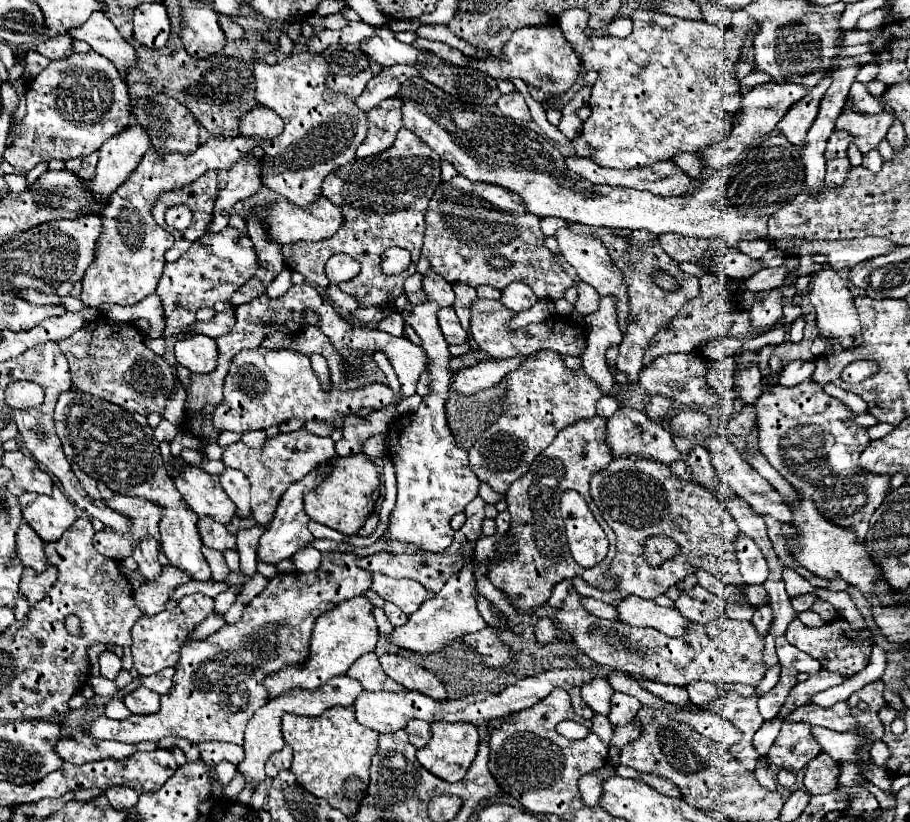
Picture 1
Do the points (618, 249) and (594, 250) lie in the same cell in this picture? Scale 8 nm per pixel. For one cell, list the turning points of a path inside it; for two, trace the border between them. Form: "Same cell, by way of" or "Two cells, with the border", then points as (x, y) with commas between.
Two cells, with the border (584, 231), (593, 233), (594, 236), (602, 240), (608, 249), (610, 258), (623, 274), (623, 281), (627, 286), (629, 304), (629, 317), (625, 329)

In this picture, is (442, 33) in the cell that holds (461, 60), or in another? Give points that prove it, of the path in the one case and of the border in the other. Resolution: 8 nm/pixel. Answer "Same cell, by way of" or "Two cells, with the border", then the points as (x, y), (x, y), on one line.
Two cells, with the border (418, 37), (446, 43), (448, 44), (448, 46), (456, 48), (460, 50), (462, 53), (466, 54)

